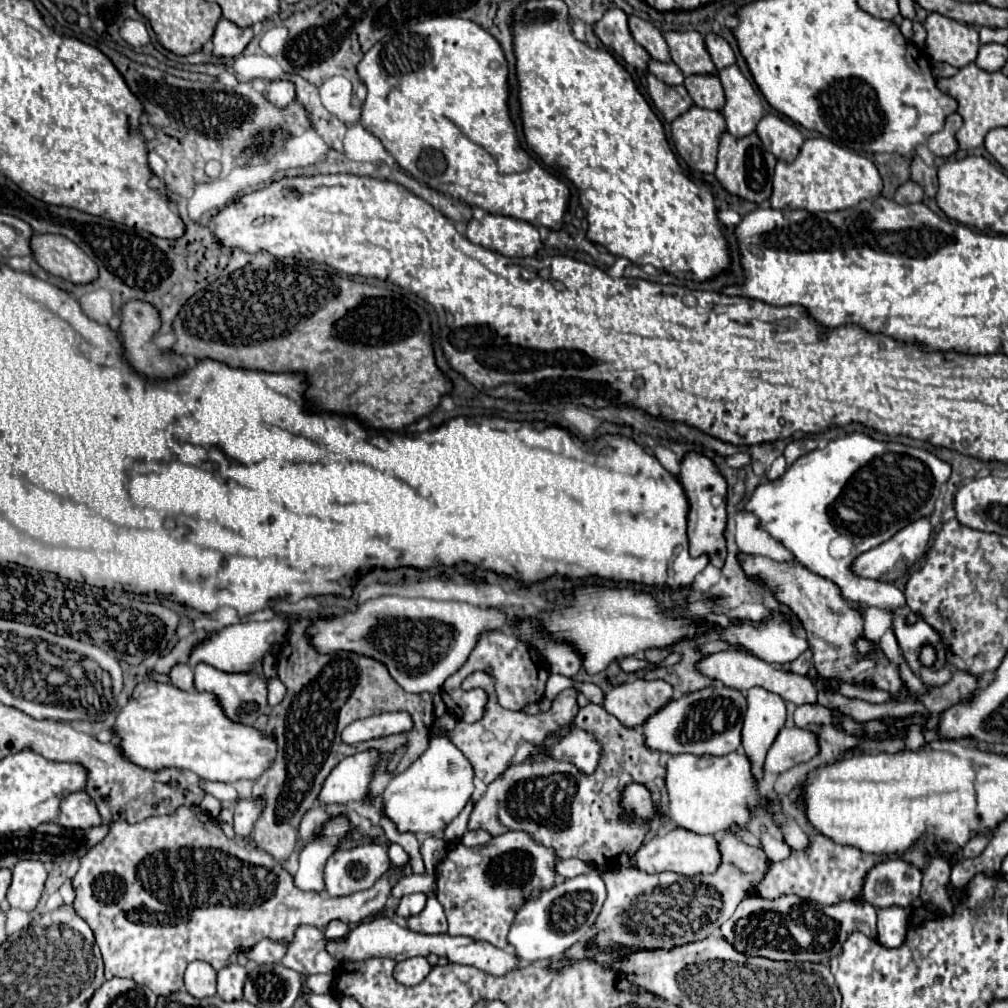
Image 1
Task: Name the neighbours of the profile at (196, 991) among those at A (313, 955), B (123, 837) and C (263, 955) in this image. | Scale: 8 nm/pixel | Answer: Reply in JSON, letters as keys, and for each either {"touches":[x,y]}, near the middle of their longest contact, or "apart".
{"A":"apart","B":{"touches":[193,961]},"C":"apart"}

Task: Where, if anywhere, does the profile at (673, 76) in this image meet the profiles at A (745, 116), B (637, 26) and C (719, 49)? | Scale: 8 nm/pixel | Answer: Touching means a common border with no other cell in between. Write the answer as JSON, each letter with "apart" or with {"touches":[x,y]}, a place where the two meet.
{"A":"apart","B":{"touches":[659,61]},"C":"apart"}

